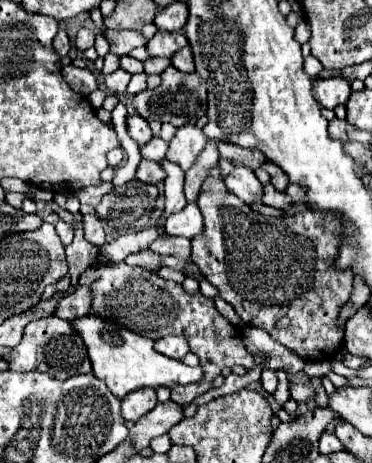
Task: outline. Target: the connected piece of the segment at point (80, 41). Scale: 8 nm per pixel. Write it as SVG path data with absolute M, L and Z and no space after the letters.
M80 28L76 38L74 38L74 46L84 52L86 48L92 48L94 46L94 40L96 40L96 34L90 30L90 28Z

